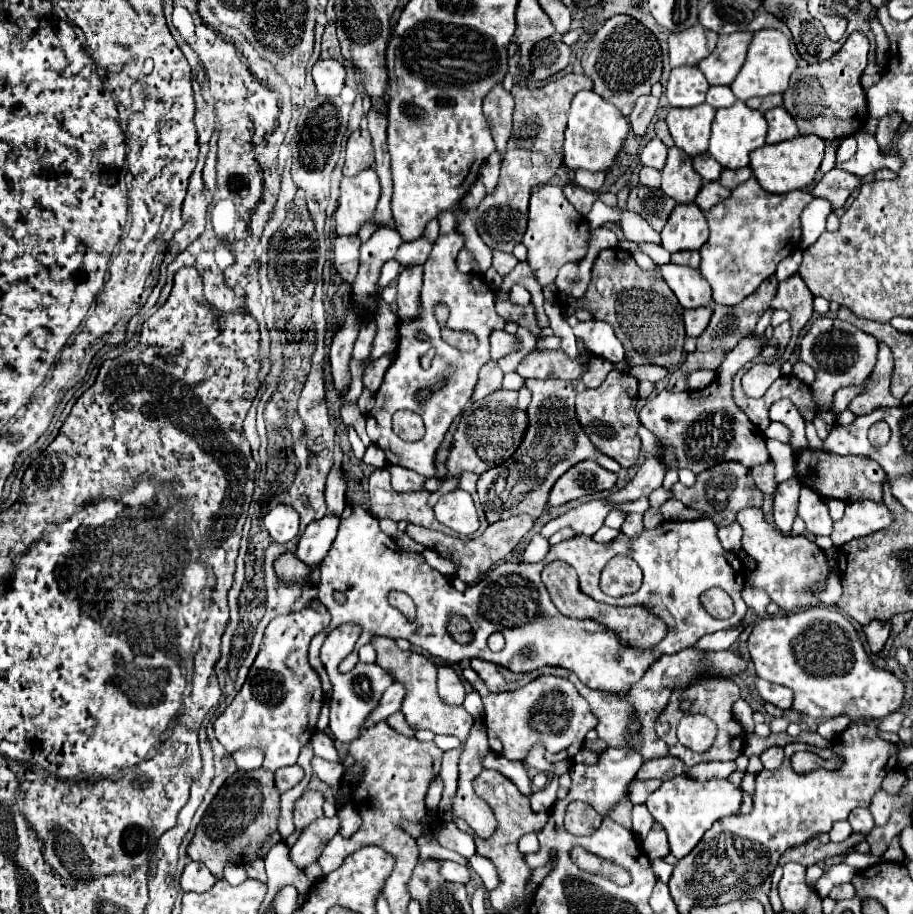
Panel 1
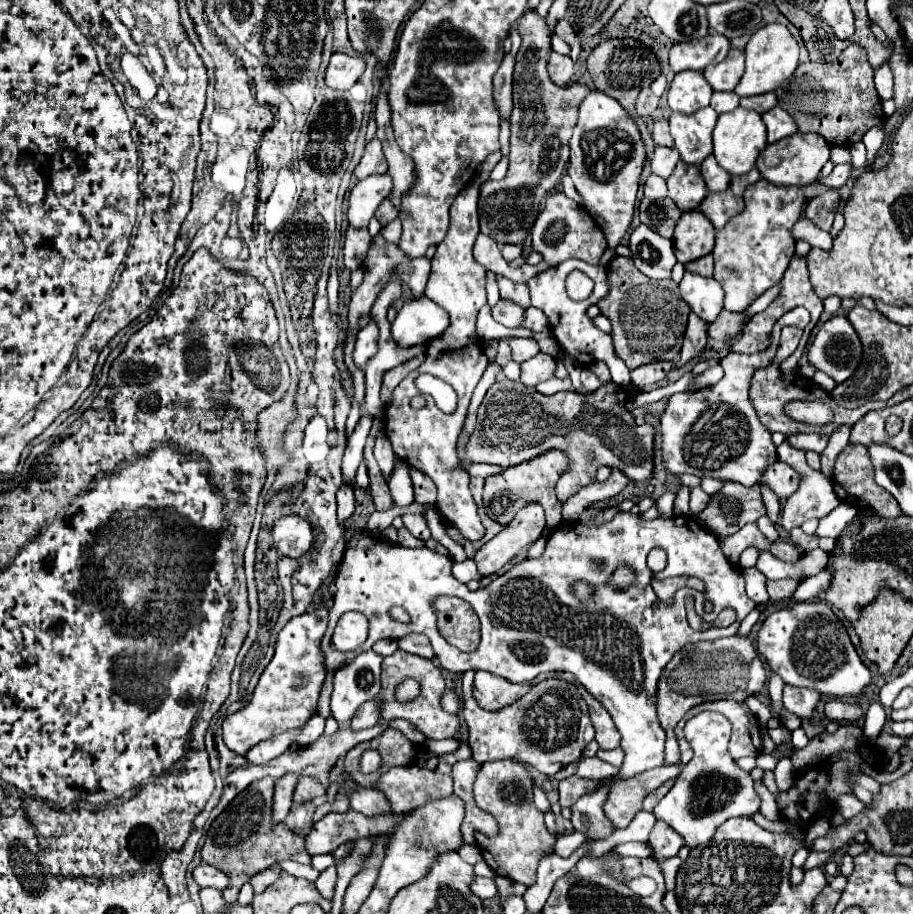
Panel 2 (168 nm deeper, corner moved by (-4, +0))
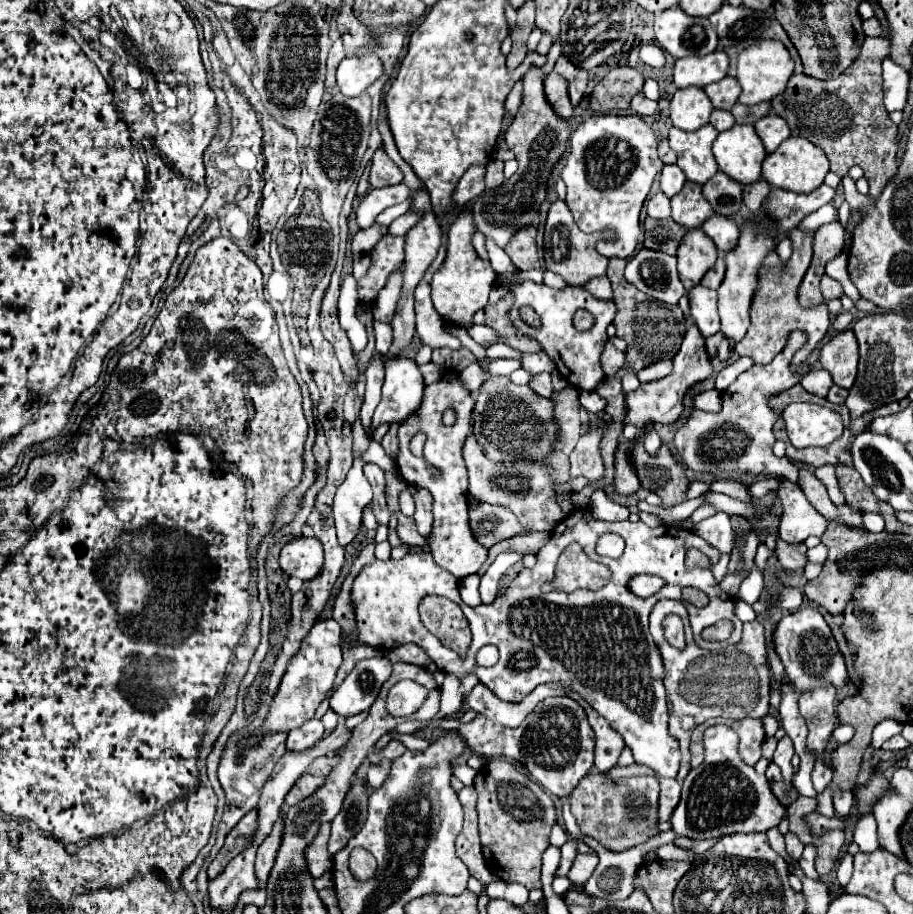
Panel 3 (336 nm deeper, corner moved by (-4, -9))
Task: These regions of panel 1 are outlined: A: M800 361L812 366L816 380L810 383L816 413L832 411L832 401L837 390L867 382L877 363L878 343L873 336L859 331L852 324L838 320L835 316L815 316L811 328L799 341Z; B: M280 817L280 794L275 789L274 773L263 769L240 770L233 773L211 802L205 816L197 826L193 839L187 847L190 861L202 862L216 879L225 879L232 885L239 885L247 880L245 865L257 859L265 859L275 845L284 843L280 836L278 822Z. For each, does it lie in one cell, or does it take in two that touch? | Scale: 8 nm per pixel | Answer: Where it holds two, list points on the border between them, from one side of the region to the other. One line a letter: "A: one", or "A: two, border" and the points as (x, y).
A: one
B: two, border (244, 865), (229, 862), (223, 868), (224, 878)

